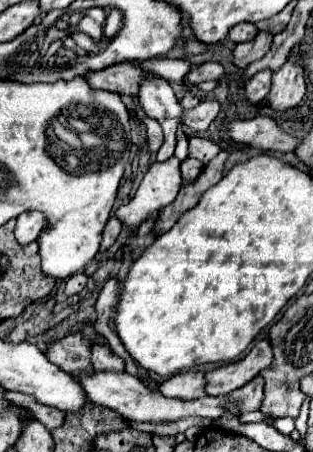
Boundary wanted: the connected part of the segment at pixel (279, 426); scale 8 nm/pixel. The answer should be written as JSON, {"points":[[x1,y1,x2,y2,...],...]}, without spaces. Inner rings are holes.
{"points":[[280,417,272,423,272,427,282,435,290,435,294,431,294,419,292,417]]}

